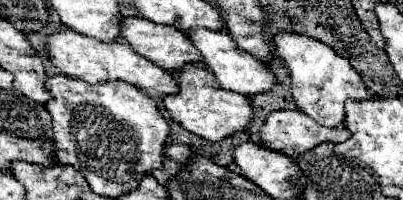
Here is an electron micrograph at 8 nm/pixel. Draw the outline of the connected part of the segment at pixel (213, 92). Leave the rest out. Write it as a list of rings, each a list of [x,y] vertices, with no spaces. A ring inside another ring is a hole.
[[[184,65],[178,71],[172,71],[172,77],[178,85],[178,93],[164,95],[162,103],[168,109],[170,117],[182,125],[186,131],[200,135],[208,141],[220,141],[224,137],[230,137],[238,131],[244,131],[250,127],[252,121],[252,107],[248,103],[248,97],[218,89],[218,83],[214,81],[214,75],[200,65]]]

